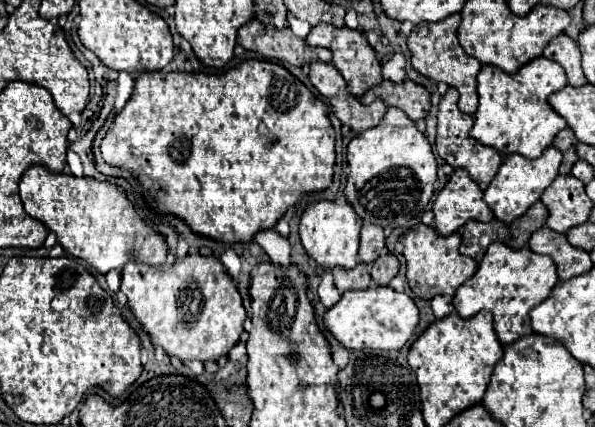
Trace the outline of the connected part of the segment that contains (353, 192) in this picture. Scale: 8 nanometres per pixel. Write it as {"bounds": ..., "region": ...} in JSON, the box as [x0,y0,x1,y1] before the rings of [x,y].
{"bounds":[345,107,437,227],"region":[[[387,107],[387,113],[377,127],[351,139],[347,147],[347,163],[349,163],[349,173],[347,173],[345,197],[353,205],[355,213],[363,219],[363,223],[377,223],[381,227],[387,227],[387,225],[405,227],[411,219],[423,213],[423,209],[427,207],[435,191],[437,163],[435,163],[433,149],[427,141],[427,135],[417,129],[415,121],[411,121],[405,111],[399,111],[395,107]]]}

